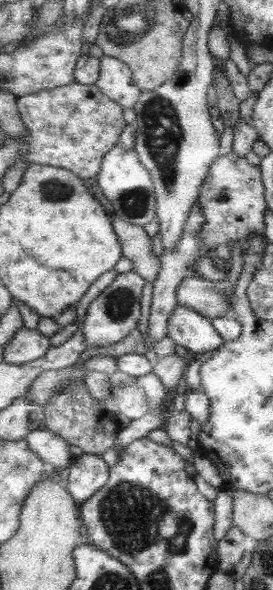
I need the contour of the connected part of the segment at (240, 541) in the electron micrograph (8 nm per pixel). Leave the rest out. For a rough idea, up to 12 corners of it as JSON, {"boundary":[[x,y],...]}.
{"boundary":[[238,526],[220,538],[217,565],[233,569],[245,552],[255,547],[253,537]]}

